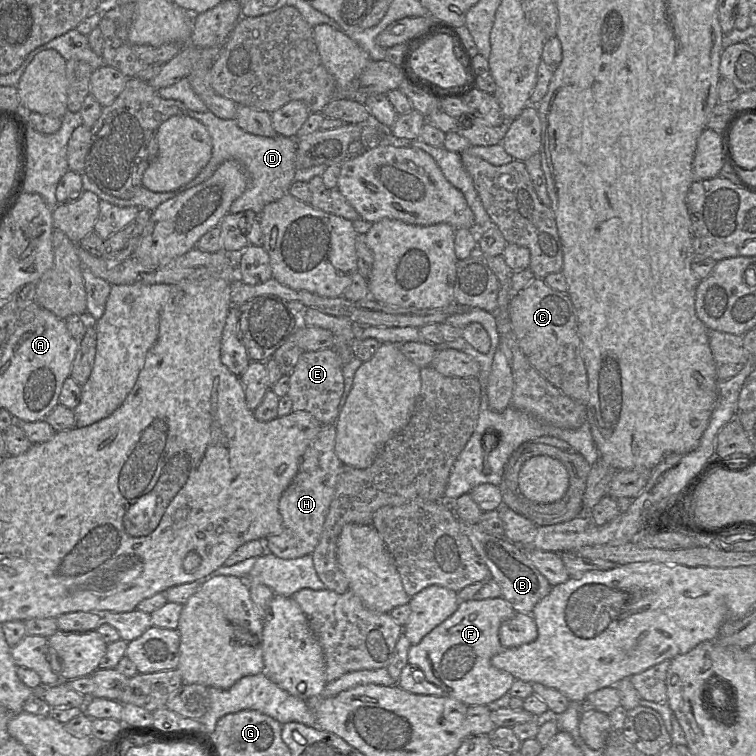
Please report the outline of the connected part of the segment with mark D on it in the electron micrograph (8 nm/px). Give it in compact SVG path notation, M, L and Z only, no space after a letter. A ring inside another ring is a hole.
M188 109L187 115L200 121L207 128L212 141L212 154L200 173L178 189L179 193L211 177L219 165L227 160L238 161L243 166L248 180L245 191L232 203L229 213L252 210L259 215L267 204L277 201L289 193L289 188L295 180L296 171L296 141L294 137L285 137L279 134L274 137L264 137L250 134L243 130L235 119L219 118L209 110L195 112Z

